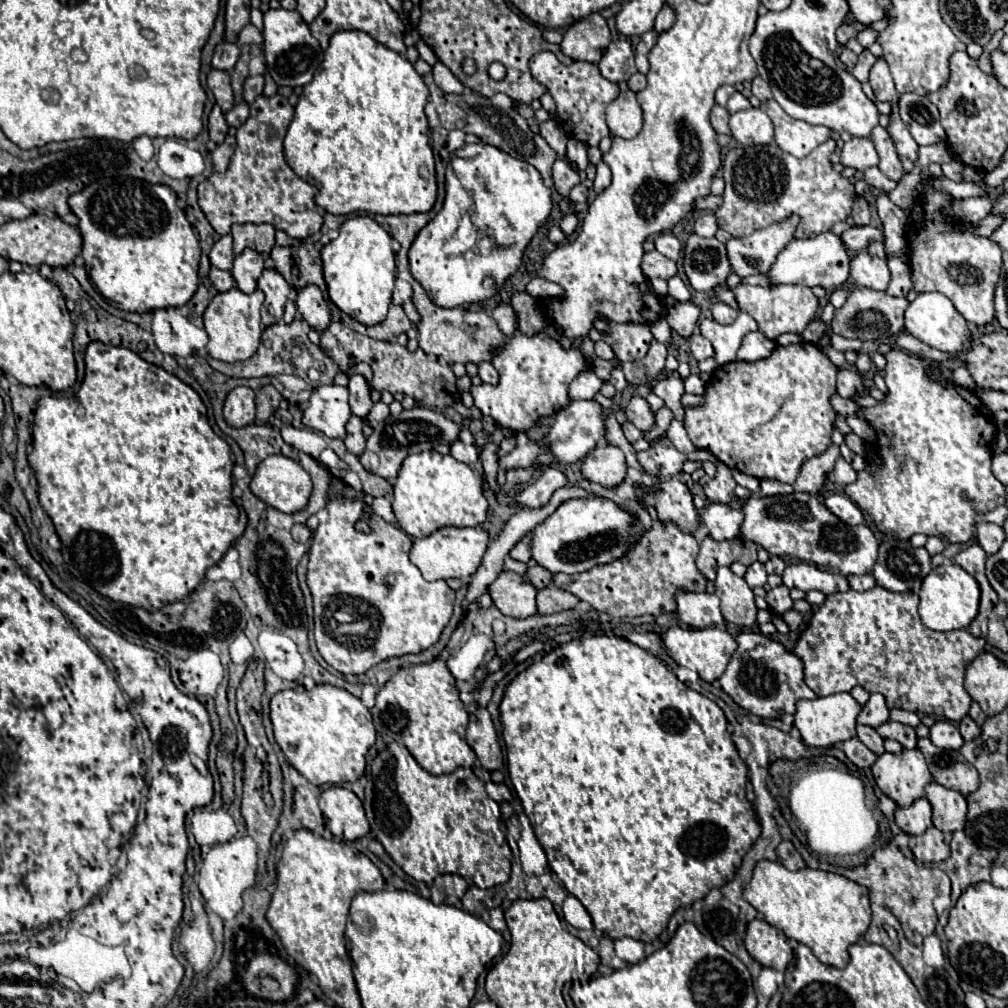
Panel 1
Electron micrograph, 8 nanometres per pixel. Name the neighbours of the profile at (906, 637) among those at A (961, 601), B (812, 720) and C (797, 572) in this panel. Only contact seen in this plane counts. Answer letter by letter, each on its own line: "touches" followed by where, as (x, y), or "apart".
A: touches (929, 627)
B: touches (833, 693)
C: touches (838, 591)

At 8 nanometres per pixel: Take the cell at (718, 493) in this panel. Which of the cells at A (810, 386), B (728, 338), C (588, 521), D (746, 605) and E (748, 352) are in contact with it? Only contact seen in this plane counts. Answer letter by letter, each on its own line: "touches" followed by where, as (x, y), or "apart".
A: touches (725, 464)
B: apart
C: apart
D: apart
E: apart

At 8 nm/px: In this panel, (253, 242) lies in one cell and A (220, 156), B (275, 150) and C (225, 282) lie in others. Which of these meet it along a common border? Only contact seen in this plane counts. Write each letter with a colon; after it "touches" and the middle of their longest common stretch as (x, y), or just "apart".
A: apart
B: touches (253, 223)
C: apart

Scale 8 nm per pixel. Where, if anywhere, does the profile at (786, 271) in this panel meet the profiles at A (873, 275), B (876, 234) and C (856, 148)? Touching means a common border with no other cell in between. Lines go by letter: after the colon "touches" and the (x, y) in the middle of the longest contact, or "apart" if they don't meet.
A: touches (849, 267)
B: touches (844, 245)
C: apart

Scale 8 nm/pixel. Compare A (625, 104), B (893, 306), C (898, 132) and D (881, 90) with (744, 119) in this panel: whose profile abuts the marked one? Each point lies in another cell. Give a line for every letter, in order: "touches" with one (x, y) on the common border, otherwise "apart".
A: apart
B: apart
C: apart
D: apart

